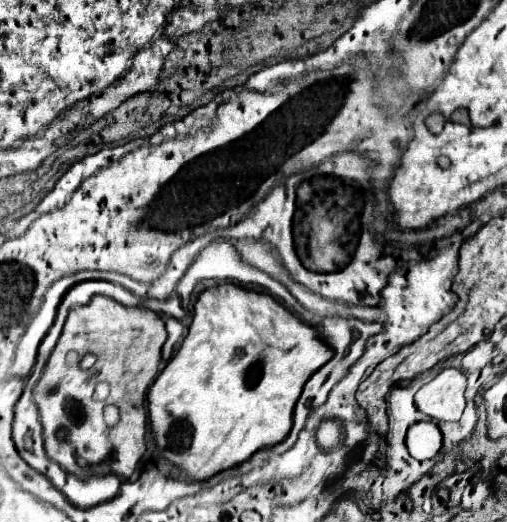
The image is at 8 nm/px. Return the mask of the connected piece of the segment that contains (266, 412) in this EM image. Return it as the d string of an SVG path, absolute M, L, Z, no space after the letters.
M219 284L215 288L207 288L205 292L201 292L201 296L199 296L199 300L195 304L193 322L191 322L189 332L183 338L177 354L165 366L165 370L157 376L157 380L153 382L153 386L149 388L149 394L147 394L149 424L151 424L151 432L153 432L157 448L161 450L161 454L173 466L183 470L189 480L199 480L199 482L203 482L203 480L207 480L207 478L211 478L211 476L215 476L215 474L219 474L223 470L229 470L233 466L239 466L239 464L247 462L257 450L271 448L271 446L275 446L275 444L285 440L285 436L287 436L287 432L291 430L291 424L293 424L291 418L293 418L295 402L299 400L305 382L311 378L311 374L315 374L331 358L331 354L333 354L331 348L327 344L323 344L323 340L319 340L319 336L315 336L315 328L301 324L301 320L295 314L287 312L287 308L283 308L277 300L271 300L271 296L261 294L261 292L251 292L251 290L239 288L235 284Z

